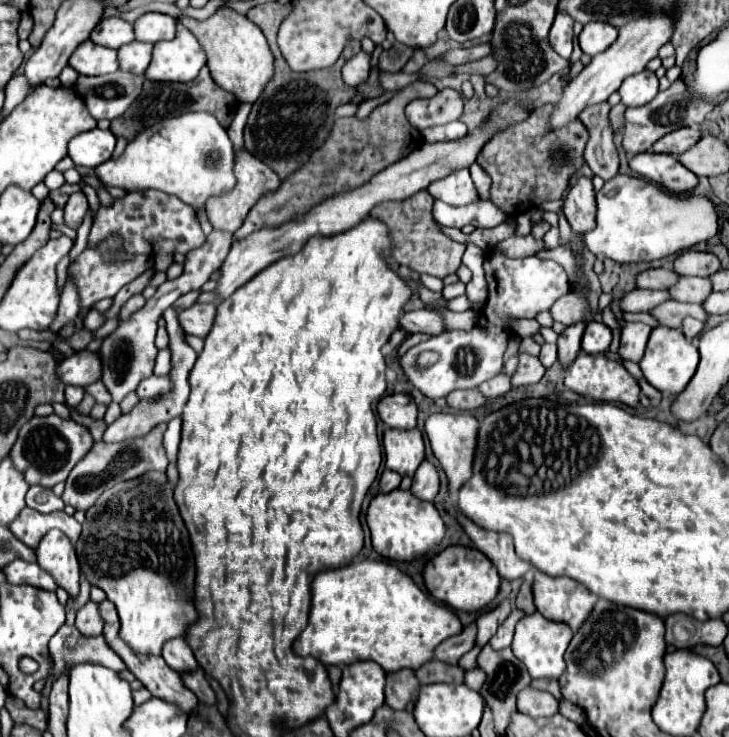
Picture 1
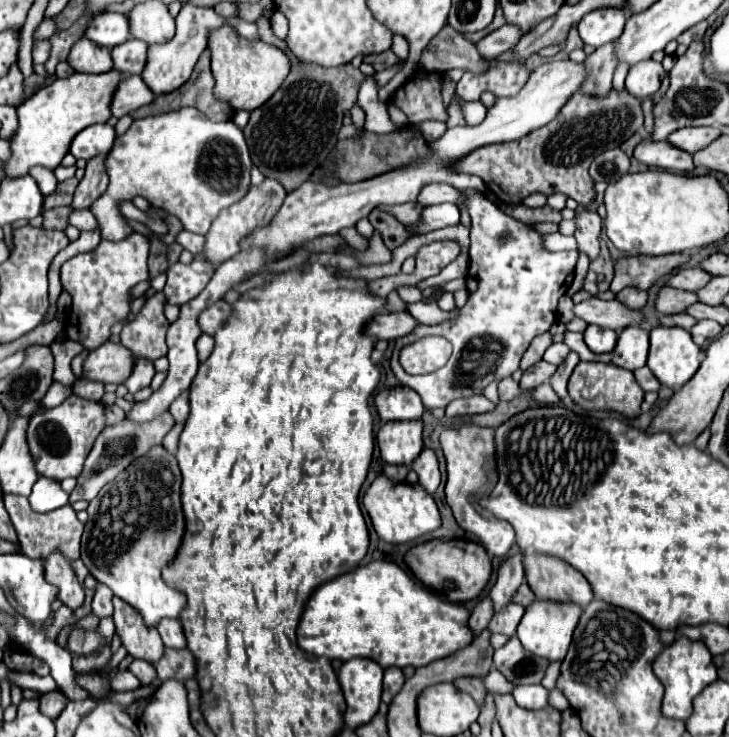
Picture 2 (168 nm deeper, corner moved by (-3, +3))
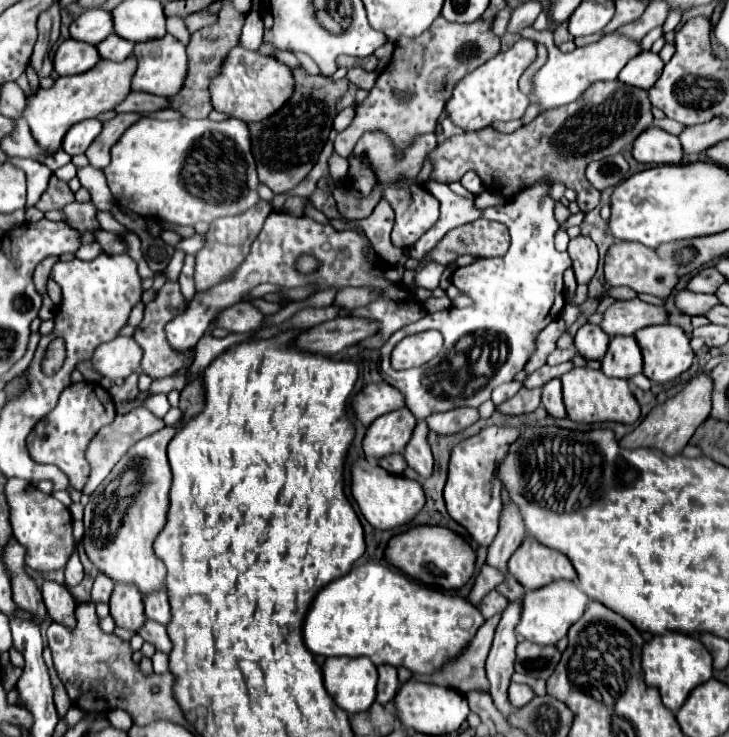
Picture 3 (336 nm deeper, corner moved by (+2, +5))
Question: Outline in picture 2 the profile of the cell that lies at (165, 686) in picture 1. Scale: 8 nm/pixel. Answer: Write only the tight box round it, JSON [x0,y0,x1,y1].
[113,596,165,666]

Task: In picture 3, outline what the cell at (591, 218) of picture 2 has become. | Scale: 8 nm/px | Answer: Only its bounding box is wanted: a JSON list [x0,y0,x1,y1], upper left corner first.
[568,236,598,284]

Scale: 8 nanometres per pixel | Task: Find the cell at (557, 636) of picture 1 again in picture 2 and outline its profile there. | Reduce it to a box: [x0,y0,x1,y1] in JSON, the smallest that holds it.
[517,600,583,662]

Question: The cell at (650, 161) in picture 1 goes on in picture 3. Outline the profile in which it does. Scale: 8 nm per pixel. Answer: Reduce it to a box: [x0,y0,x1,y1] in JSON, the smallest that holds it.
[632,126,682,164]

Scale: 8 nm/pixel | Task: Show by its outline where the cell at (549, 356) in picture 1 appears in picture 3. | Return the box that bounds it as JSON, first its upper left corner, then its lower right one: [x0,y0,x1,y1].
[548,348,576,366]

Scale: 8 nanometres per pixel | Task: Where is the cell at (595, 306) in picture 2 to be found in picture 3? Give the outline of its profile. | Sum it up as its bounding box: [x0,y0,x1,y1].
[602,298,670,336]

